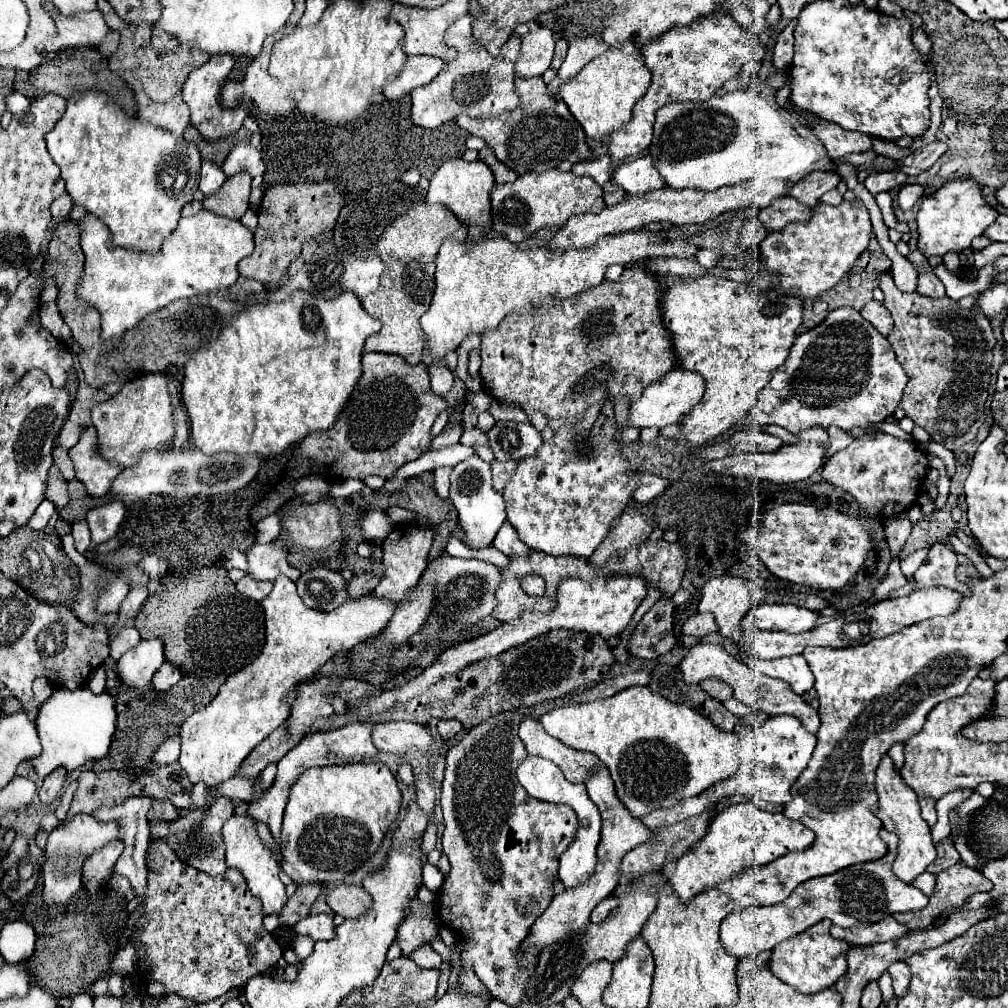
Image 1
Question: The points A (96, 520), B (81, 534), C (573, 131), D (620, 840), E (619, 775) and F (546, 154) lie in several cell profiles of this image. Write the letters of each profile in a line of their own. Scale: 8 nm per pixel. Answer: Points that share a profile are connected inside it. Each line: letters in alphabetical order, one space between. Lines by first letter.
A
B
C F
D
E

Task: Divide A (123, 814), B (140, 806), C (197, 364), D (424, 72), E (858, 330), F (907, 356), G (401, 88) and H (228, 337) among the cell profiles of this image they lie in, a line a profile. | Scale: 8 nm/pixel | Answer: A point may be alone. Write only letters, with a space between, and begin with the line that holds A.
A B
C H
D G
E
F

